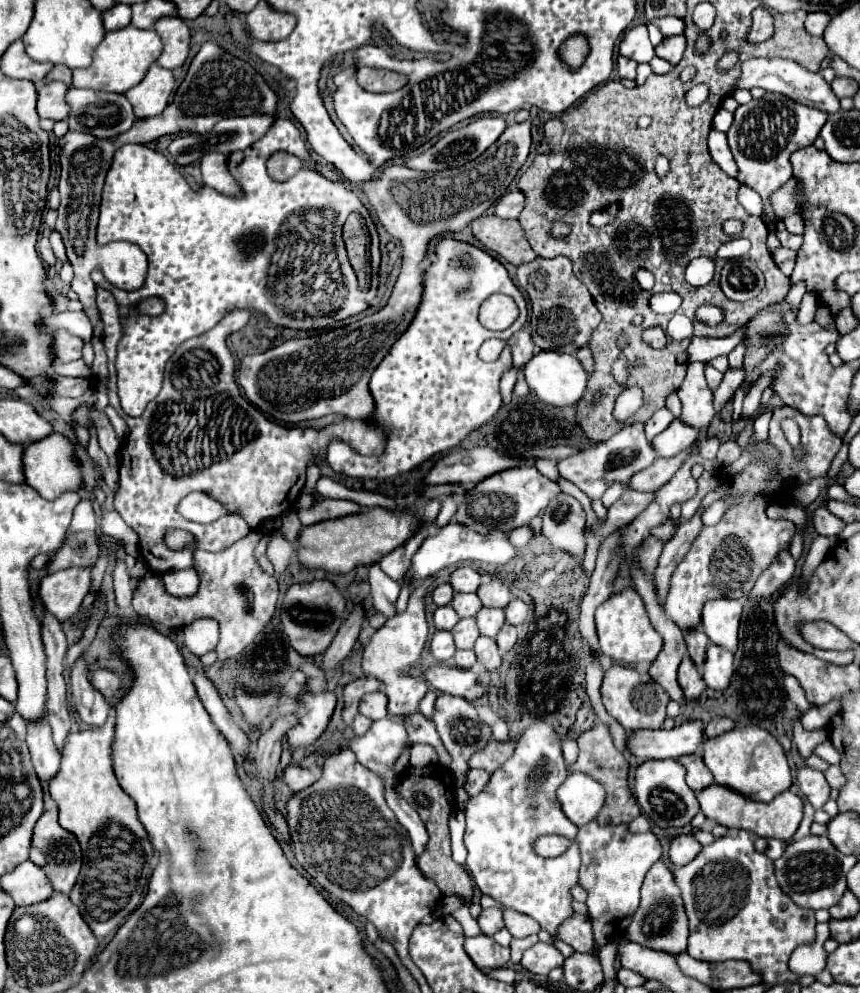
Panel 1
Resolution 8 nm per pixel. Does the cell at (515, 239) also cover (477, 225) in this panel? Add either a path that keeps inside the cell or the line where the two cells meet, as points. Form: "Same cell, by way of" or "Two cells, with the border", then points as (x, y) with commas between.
Same cell, by way of (496, 234)

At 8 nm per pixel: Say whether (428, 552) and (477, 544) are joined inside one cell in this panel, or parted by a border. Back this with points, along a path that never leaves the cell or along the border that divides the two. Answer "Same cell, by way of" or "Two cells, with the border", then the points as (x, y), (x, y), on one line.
Same cell, by way of (452, 549)

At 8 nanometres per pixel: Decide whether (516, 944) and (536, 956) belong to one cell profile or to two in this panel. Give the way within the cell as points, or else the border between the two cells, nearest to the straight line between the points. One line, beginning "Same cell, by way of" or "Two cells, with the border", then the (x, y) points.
Two cells, with the border (519, 966), (523, 953), (525, 953), (527, 949), (533, 947), (533, 945), (536, 945), (539, 941)

